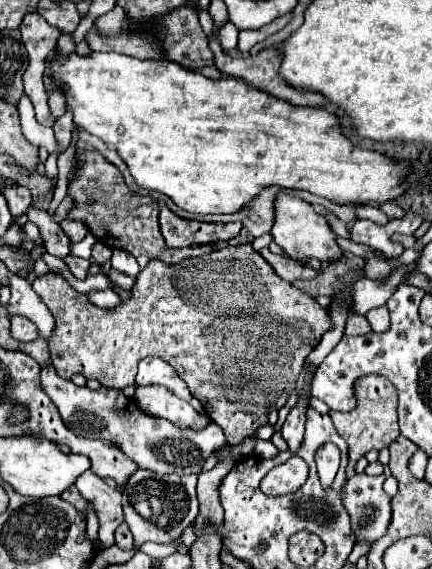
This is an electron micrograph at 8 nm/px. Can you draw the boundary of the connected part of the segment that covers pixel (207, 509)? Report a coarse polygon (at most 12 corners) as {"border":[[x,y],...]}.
{"border":[[231,457],[199,473],[195,531],[209,519],[221,531],[219,483],[233,467]]}

